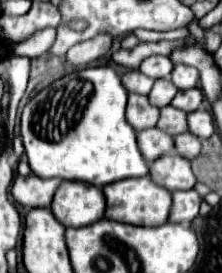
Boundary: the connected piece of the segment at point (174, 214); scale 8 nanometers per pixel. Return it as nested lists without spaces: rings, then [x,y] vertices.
[[[178,190],[172,192],[172,208],[170,208],[170,222],[192,222],[198,216],[202,198],[196,194],[196,190]]]

